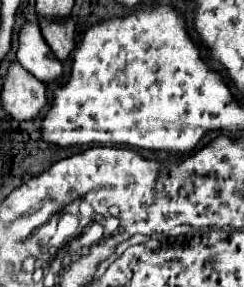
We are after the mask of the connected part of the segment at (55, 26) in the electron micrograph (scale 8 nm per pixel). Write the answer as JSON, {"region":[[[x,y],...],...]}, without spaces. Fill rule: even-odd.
{"region":[[[73,19],[67,21],[51,21],[41,25],[41,33],[47,41],[47,45],[53,49],[55,57],[59,57],[61,63],[65,63],[75,49],[75,23]]]}

